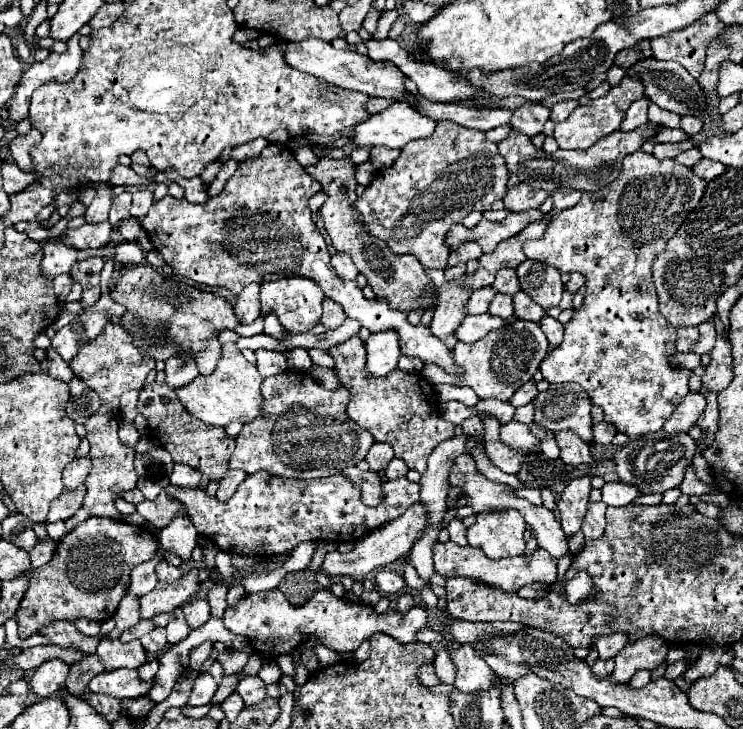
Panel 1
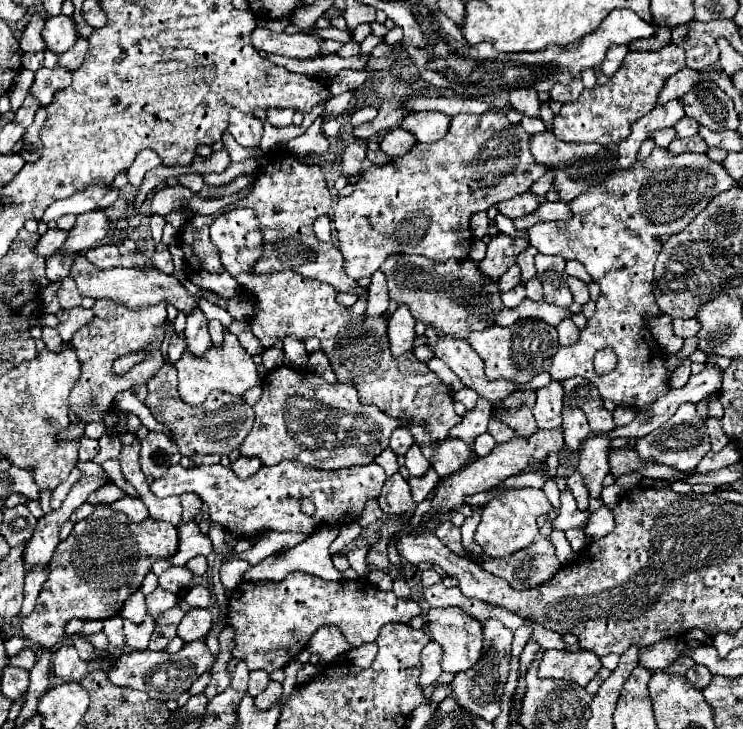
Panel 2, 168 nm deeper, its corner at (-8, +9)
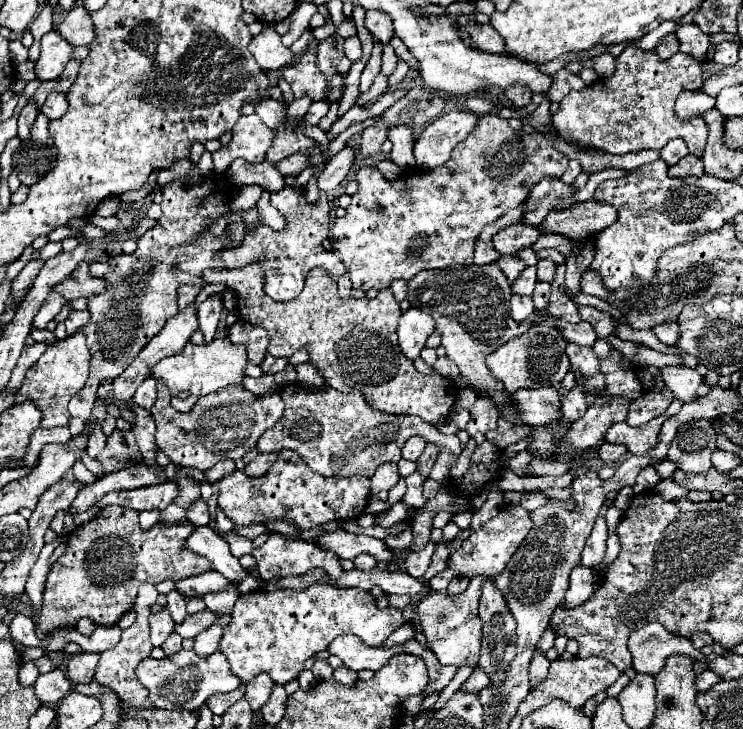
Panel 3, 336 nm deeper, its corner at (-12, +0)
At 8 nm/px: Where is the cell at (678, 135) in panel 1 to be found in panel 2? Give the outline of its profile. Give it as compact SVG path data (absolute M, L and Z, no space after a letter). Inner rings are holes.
M670 127L670 129L658 129L658 131L654 131L650 137L654 137L656 139L656 145L658 147L668 147L670 145L670 141L676 137L676 131Z

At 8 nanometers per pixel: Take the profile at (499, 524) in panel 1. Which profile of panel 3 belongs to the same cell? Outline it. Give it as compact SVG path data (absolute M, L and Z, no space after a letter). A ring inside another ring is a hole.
M504 506L500 508L500 512L488 520L486 524L482 524L476 532L472 532L464 544L450 556L448 564L456 564L454 568L444 568L440 574L436 574L430 580L430 588L434 590L446 590L446 586L450 584L452 578L456 576L486 576L486 578L494 578L496 574L500 574L508 560L512 558L512 554L516 552L516 548L520 546L520 542L526 538L526 534L532 528L532 520L530 520L530 512L526 512L522 506Z

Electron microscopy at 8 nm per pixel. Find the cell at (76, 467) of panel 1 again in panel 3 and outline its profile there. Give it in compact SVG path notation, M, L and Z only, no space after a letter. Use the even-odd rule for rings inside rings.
M92 420L90 428L88 428L88 456L90 458L96 458L106 446L106 434L102 432L102 424L98 420Z

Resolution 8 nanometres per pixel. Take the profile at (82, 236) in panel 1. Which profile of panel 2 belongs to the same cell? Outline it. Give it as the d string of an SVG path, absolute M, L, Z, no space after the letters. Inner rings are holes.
M48 229L48 231L42 235L40 245L38 245L40 255L48 257L48 255L52 255L54 251L58 251L58 249L66 243L68 235L70 235L70 231L64 231L64 229Z

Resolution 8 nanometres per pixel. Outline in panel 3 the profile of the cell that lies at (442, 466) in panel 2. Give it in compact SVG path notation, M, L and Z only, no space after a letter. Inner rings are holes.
M302 384L282 386L280 394L286 404L286 412L268 432L258 440L260 452L278 452L284 448L294 450L306 464L324 476L368 476L372 478L376 468L386 462L398 462L404 442L411 436L422 436L440 448L440 456L432 468L432 480L446 482L450 466L460 456L460 440L456 434L446 436L436 426L420 420L418 416L396 416L372 410L372 406L360 394L340 394L334 388L308 390Z

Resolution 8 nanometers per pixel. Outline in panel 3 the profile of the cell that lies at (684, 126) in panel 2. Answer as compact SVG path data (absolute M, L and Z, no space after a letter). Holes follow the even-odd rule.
M676 138L676 140L670 140L662 150L660 150L660 158L668 164L668 166L674 166L678 160L682 160L684 156L688 154L688 146L682 138Z

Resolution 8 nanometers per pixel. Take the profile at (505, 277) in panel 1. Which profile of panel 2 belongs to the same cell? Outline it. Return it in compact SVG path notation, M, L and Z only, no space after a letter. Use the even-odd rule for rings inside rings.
M528 247L526 251L522 251L518 257L516 257L516 263L522 271L522 283L526 283L528 279L532 279L536 275L536 267L534 267L534 255L538 251L534 247Z

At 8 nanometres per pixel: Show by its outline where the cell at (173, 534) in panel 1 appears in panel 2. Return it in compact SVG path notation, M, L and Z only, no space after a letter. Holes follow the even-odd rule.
M184 493L184 495L180 495L180 503L184 507L184 513L182 513L182 521L184 523L188 523L192 519L198 519L202 501L200 501L200 497L196 493Z

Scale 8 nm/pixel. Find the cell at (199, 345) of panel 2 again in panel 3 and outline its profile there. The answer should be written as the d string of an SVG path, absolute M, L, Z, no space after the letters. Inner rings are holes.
M218 294L216 296L210 296L208 300L204 300L198 306L198 322L200 322L200 330L204 332L206 342L212 342L214 340L220 314L222 314L222 298Z

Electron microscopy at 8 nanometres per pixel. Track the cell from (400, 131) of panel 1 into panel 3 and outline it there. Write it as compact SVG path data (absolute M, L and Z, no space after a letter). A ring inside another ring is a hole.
M446 112L430 122L416 140L414 156L418 168L438 168L444 164L454 146L460 144L478 124L480 116L474 112Z

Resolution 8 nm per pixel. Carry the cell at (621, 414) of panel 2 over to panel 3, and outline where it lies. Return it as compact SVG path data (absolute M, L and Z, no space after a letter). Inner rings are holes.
M662 388L662 392L644 392L644 396L640 396L640 400L634 400L630 404L630 412L626 422L630 426L642 426L646 422L650 422L652 418L660 416L666 412L666 408L672 404L674 396L668 388Z

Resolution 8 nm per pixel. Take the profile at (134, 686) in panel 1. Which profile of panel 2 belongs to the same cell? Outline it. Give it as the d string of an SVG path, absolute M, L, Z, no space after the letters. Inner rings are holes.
M192 641L192 643L186 643L174 655L168 655L166 651L150 651L150 649L122 653L106 673L114 685L132 687L132 689L148 693L154 699L168 701L168 699L178 699L184 691L188 691L192 681L196 681L204 671L210 671L212 665L214 665L214 657L208 651L206 643Z

